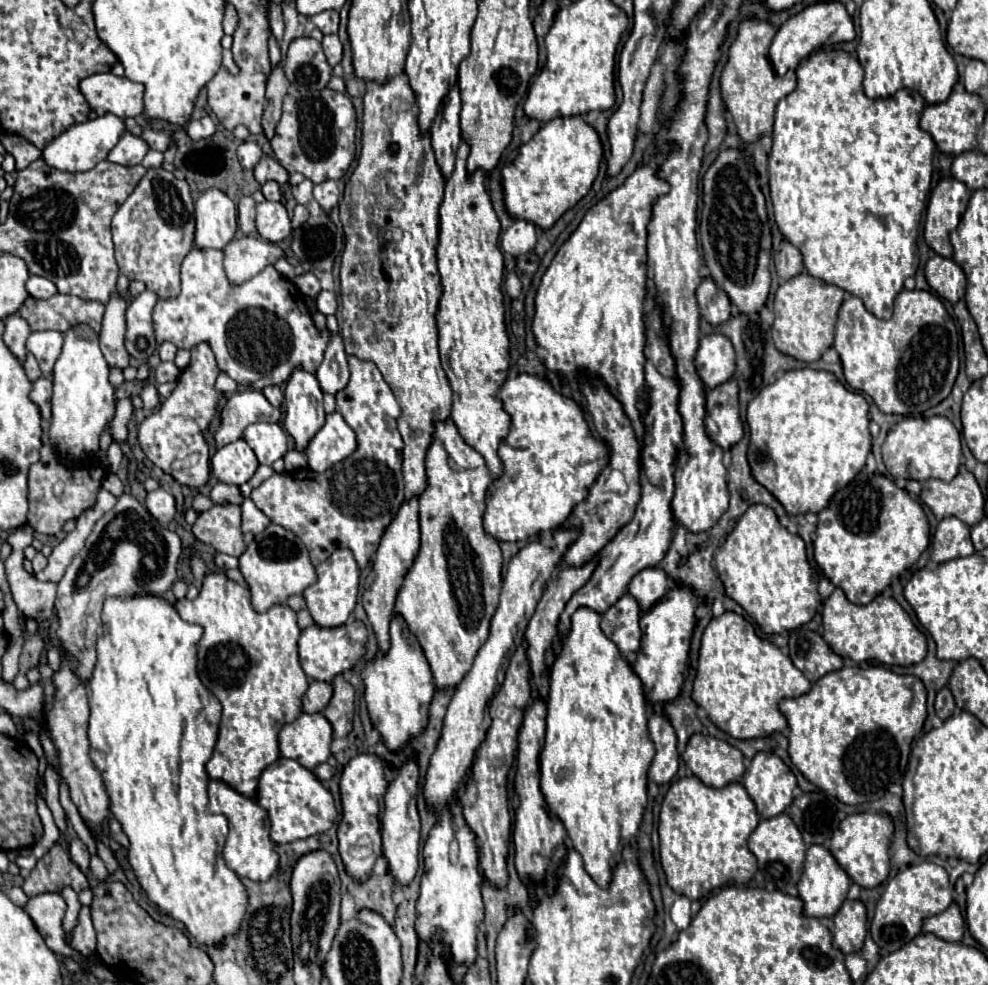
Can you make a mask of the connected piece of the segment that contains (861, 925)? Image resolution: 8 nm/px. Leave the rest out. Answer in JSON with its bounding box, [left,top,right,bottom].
[833,900,867,954]

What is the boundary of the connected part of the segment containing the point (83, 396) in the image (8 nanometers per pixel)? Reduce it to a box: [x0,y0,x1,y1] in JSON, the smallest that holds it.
[49,326,115,462]

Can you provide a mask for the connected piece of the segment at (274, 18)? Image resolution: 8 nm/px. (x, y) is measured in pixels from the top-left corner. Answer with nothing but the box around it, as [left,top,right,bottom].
[269,2,283,42]

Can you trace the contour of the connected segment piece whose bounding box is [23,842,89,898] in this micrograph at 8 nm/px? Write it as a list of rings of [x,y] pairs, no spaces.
[[[55,842],[35,864],[35,868],[31,870],[29,878],[25,878],[25,884],[23,884],[23,890],[29,898],[37,896],[37,894],[45,894],[45,892],[61,892],[65,886],[71,886],[75,892],[81,892],[85,888],[89,888],[89,882],[87,882],[87,876],[71,862],[67,850],[61,846],[61,842]]]

